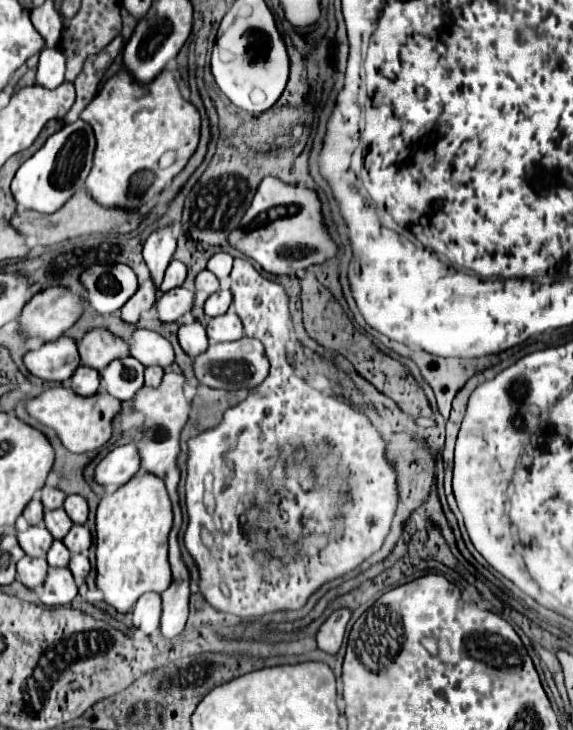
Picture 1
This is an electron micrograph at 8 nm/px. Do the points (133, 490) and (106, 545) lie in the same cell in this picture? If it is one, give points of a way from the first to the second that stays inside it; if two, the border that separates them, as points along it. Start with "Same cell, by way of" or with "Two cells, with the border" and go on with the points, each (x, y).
Same cell, by way of (118, 517)

